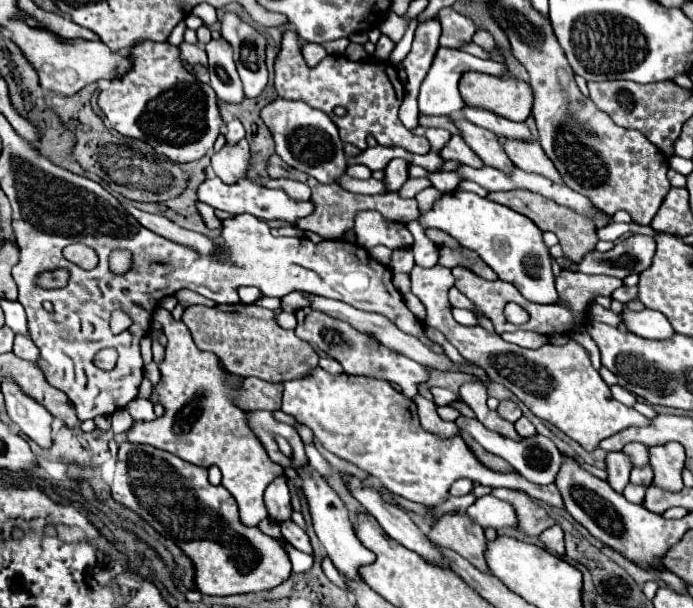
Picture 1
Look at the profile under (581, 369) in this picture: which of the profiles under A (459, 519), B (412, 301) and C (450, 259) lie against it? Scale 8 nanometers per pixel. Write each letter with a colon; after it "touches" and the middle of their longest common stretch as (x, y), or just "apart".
A: apart
B: touches (421, 302)
C: touches (444, 265)

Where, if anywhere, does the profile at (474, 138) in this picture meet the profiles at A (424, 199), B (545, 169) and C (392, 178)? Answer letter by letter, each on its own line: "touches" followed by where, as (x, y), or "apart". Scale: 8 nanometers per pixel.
A: apart
B: touches (506, 153)
C: apart

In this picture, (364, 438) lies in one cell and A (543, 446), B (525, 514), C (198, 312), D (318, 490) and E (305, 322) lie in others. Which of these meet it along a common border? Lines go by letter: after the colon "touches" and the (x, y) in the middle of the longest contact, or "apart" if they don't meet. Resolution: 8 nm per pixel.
A: touches (531, 481)
B: touches (516, 489)
C: touches (303, 377)
D: apart
E: touches (368, 375)

